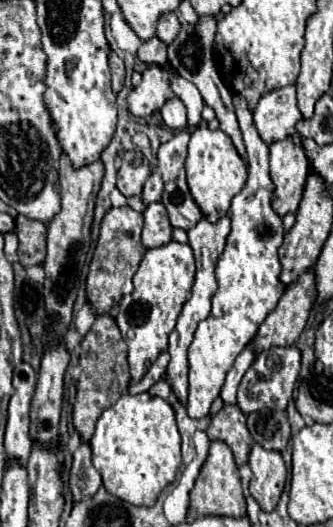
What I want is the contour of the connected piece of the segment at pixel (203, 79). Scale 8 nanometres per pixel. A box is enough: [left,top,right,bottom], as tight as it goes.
[168,17,246,159]

